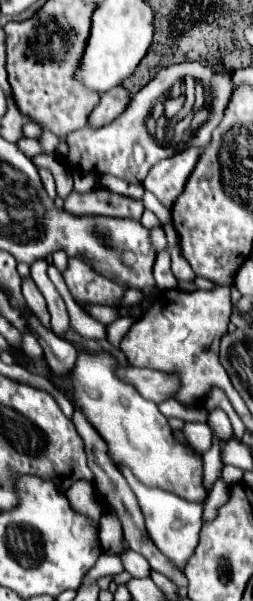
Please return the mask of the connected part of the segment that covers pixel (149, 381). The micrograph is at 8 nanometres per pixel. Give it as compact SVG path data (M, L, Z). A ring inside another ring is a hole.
M118 365L116 377L120 381L132 385L144 399L162 403L168 399L172 393L176 393L176 377L164 377L164 373L154 371L154 369L138 369L132 365Z

